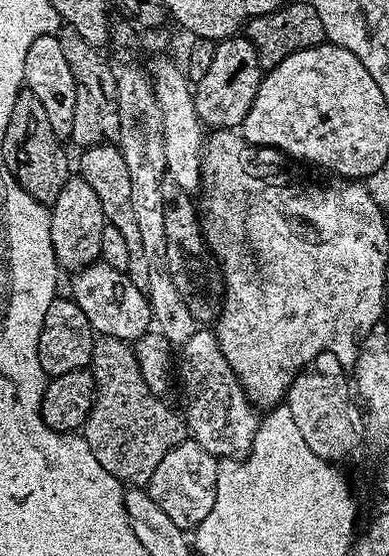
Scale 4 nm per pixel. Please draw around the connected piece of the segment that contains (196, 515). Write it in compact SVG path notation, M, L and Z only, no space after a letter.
M187 440L171 448L171 452L163 456L159 468L155 468L155 476L151 476L147 487L148 492L155 504L159 504L159 508L163 508L163 512L167 512L168 518L179 524L181 530L196 531L197 526L207 520L207 512L215 508L217 463L218 459L211 452L207 452L197 442Z

